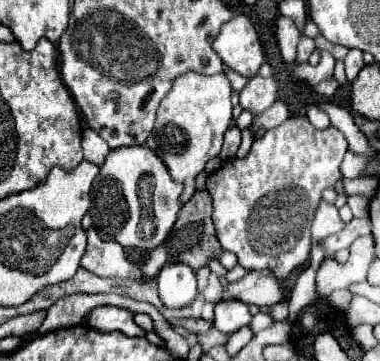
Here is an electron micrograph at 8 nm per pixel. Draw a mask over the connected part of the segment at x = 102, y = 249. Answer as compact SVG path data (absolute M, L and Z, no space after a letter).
M87 229L87 253L81 267L93 271L99 277L121 277L137 283L151 283L143 277L141 267L125 259L123 247L115 241L101 241L95 229Z

